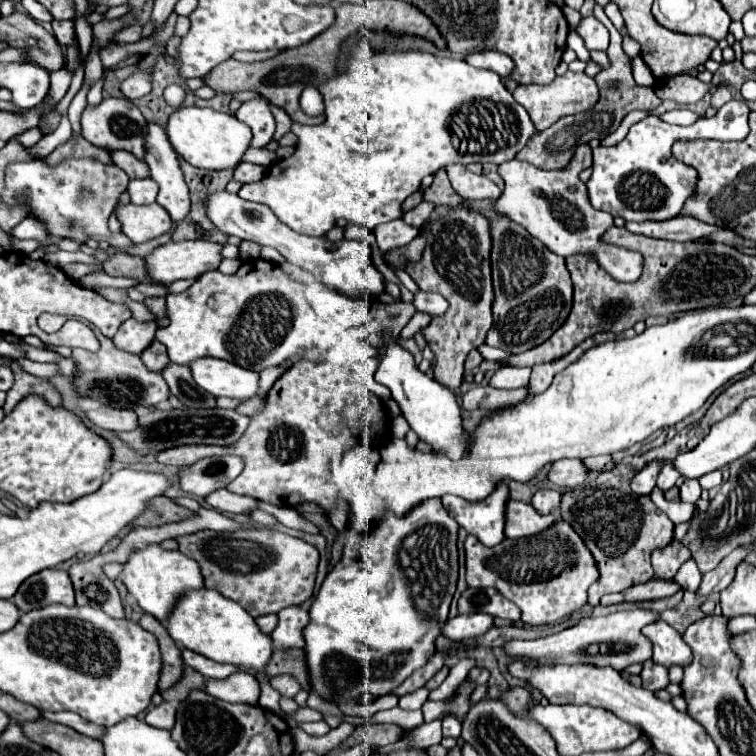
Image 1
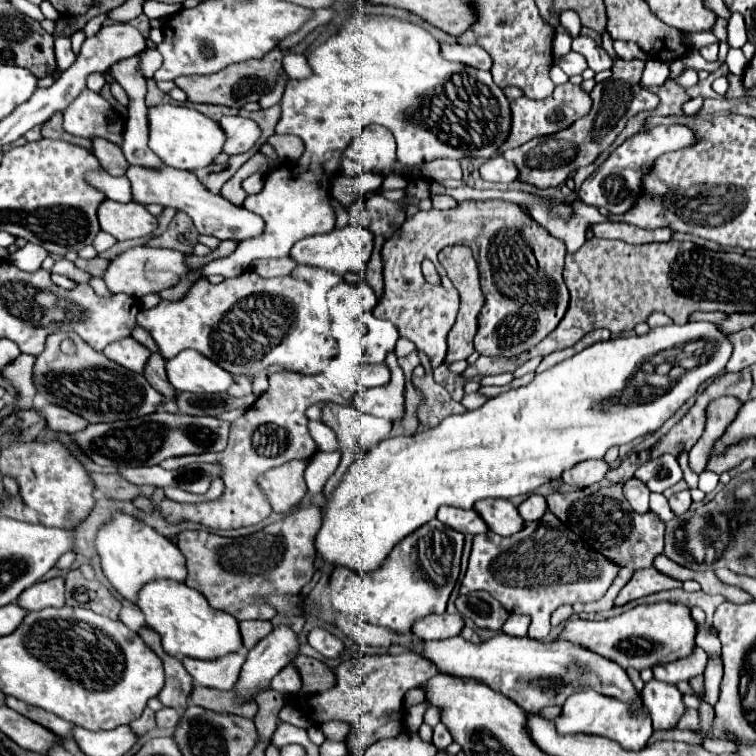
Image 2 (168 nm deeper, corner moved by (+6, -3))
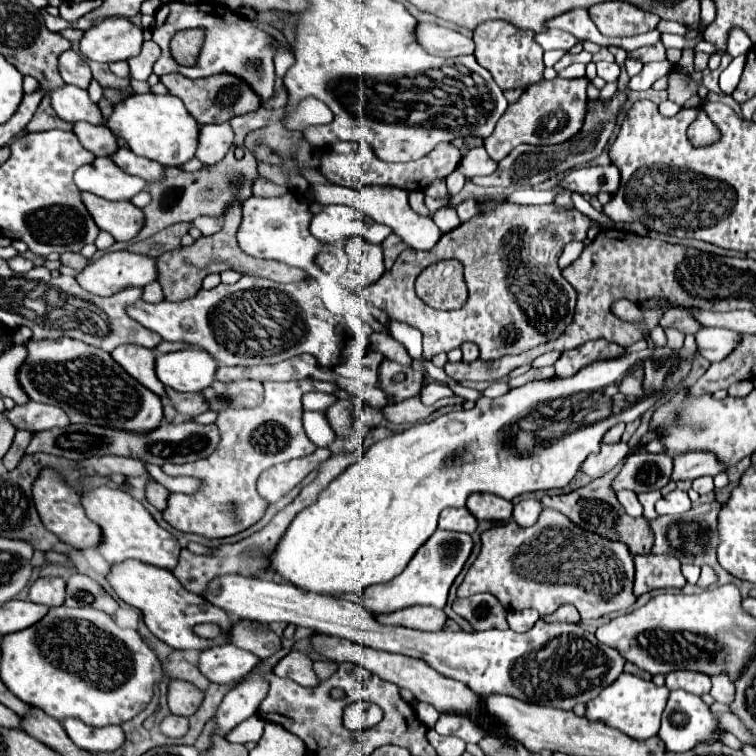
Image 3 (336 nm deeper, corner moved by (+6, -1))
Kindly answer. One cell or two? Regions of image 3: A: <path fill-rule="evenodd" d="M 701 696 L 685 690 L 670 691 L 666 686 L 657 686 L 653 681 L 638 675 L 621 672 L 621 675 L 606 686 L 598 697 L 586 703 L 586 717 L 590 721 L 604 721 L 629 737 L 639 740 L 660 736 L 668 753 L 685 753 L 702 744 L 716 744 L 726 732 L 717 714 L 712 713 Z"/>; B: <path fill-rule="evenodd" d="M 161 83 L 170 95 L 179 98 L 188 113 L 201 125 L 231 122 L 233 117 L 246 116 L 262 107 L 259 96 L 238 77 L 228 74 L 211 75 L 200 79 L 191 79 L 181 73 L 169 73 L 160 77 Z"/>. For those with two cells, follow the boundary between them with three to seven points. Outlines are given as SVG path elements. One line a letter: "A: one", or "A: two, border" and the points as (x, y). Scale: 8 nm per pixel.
A: two, border (670, 691), (659, 721), (658, 734)
B: one

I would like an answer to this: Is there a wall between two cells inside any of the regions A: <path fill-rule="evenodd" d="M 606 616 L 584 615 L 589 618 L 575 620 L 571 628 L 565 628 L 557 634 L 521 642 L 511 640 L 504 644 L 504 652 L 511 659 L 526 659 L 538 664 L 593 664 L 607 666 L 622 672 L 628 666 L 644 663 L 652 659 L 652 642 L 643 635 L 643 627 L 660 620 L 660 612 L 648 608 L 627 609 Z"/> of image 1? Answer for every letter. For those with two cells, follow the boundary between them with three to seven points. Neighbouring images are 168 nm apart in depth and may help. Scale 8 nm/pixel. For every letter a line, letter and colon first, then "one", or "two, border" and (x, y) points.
A: one

